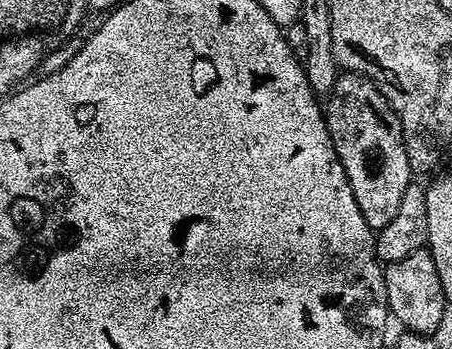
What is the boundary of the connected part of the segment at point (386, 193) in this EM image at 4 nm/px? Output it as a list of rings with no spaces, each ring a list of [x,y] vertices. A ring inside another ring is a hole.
[[[357,73],[337,76],[325,100],[324,114],[334,152],[340,157],[340,165],[344,165],[348,185],[352,185],[352,197],[356,197],[356,205],[360,205],[360,213],[364,213],[370,230],[380,232],[396,217],[404,189],[412,182],[400,121],[382,95],[381,86]]]

